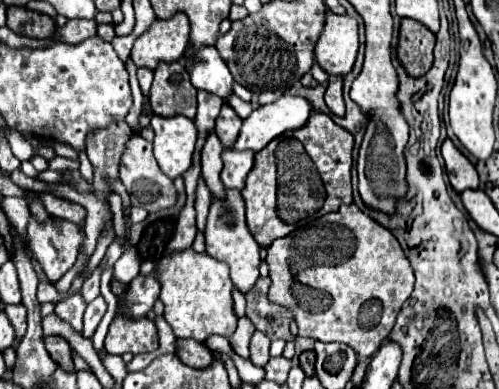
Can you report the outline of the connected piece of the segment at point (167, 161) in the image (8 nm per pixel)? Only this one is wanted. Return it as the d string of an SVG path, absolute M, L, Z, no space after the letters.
M152 115L154 137L154 157L160 169L170 177L182 175L192 165L192 153L198 139L194 121L182 115L158 117Z

